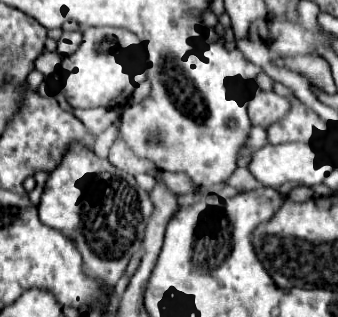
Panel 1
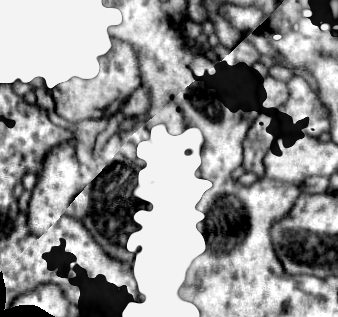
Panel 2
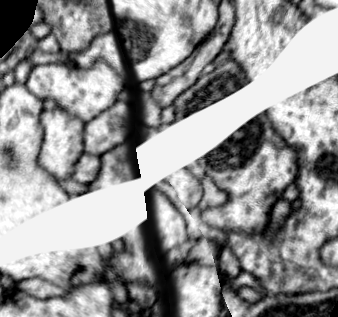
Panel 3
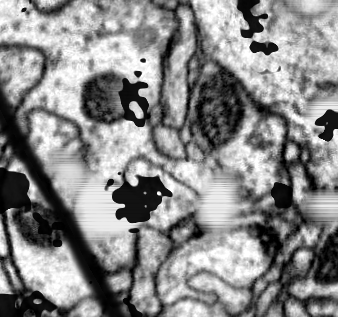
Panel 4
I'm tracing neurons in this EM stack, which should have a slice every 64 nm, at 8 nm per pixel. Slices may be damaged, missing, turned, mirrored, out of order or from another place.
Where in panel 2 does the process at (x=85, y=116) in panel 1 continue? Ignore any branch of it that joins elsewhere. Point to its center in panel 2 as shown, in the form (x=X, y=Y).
(x=86, y=135)

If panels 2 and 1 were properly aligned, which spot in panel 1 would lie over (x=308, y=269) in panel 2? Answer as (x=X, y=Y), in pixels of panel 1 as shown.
(x=297, y=280)

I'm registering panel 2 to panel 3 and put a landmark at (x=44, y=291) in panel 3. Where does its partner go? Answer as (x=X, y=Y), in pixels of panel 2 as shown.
(x=253, y=8)

